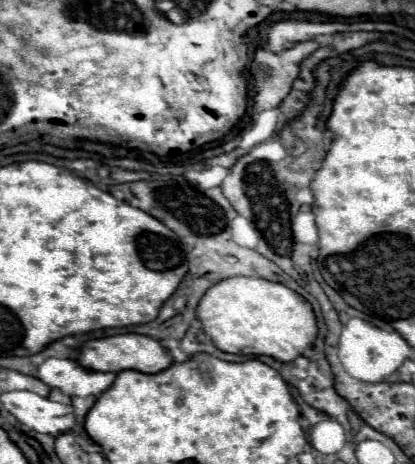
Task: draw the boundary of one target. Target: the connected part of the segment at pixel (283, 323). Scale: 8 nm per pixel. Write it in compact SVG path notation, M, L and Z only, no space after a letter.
M234 276L218 282L204 294L200 306L196 310L200 322L204 324L204 332L212 338L212 342L228 352L228 354L244 354L244 356L270 356L278 362L294 362L298 356L304 356L318 338L318 324L312 306L294 290L284 284L262 280L262 278L244 278Z

